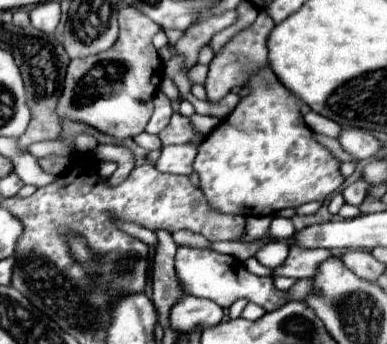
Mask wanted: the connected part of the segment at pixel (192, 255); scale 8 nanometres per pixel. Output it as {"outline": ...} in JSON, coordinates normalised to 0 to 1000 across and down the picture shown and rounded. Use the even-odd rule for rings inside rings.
{"outline":[[[468,715],[457,721],[457,744],[452,744],[452,791],[478,855],[509,860],[509,866],[540,866],[561,878],[571,895],[592,895],[618,866],[669,884],[685,901],[716,901],[721,890],[736,884],[736,849],[705,831],[700,802],[659,802],[628,767],[612,773],[612,750],[587,738]]]}

